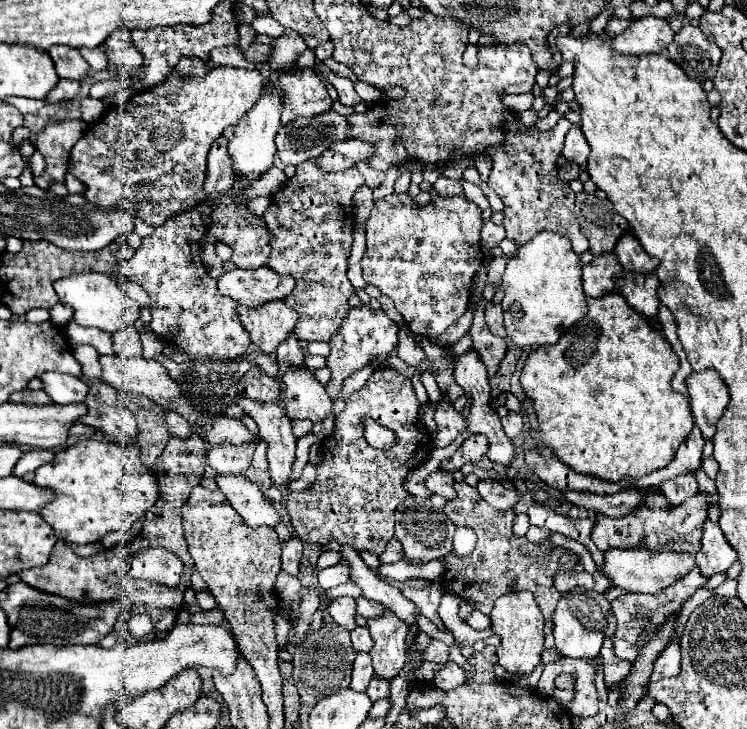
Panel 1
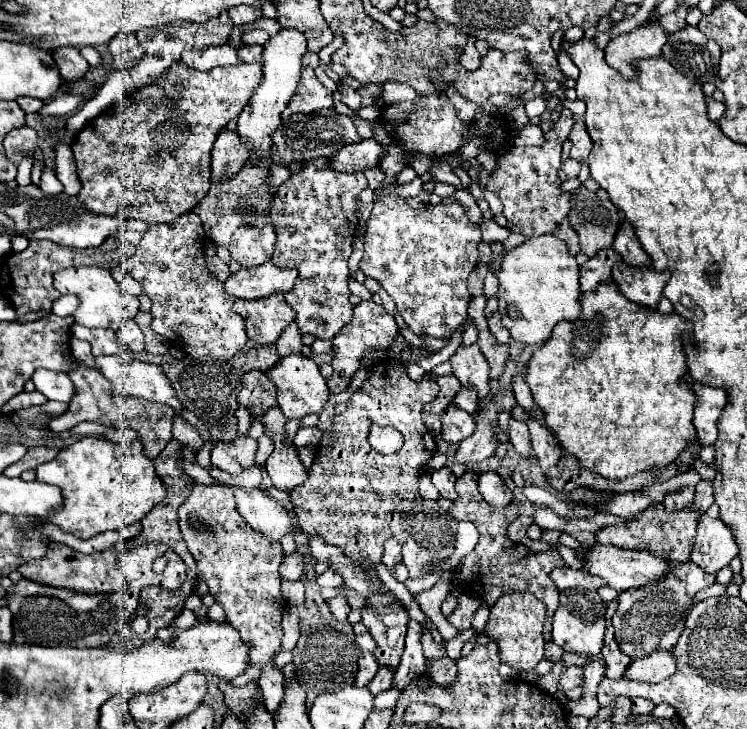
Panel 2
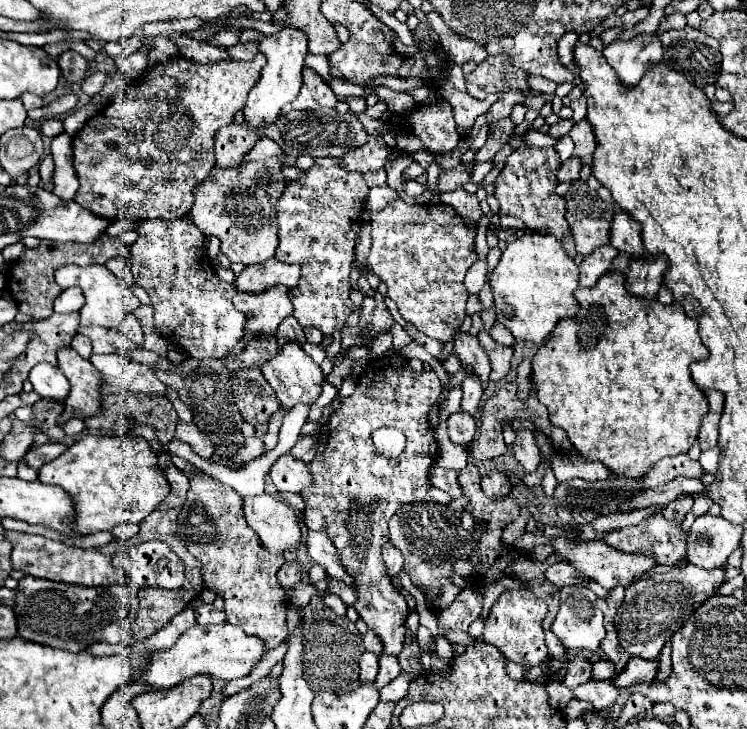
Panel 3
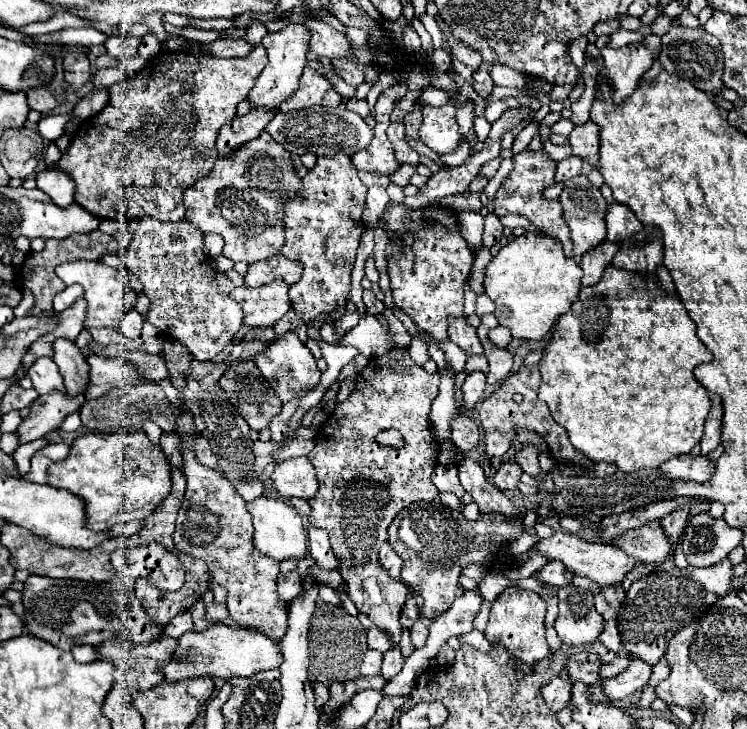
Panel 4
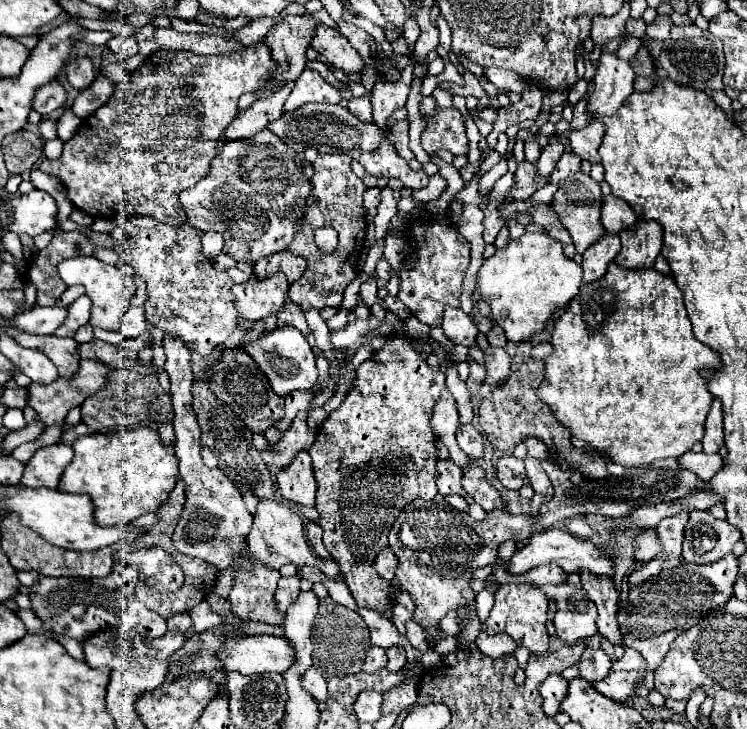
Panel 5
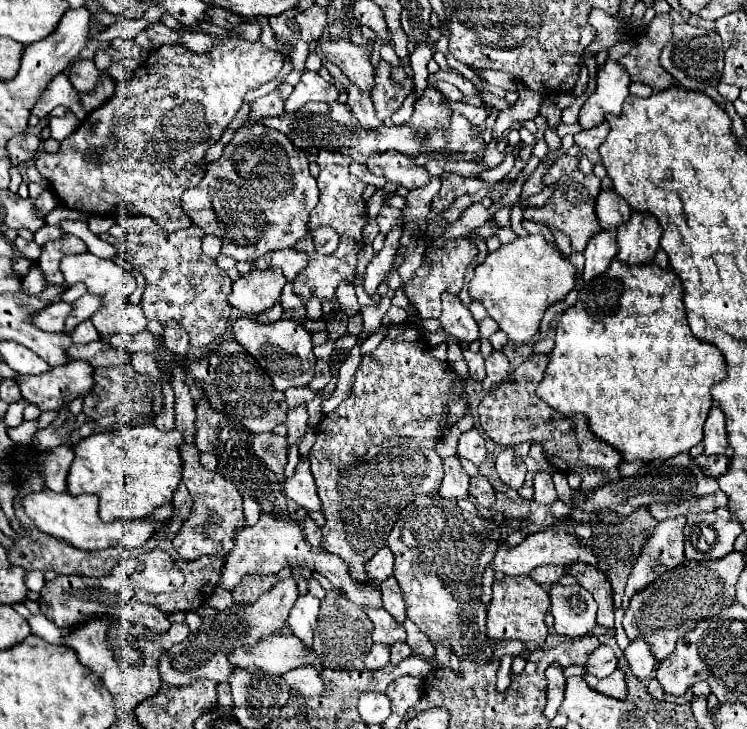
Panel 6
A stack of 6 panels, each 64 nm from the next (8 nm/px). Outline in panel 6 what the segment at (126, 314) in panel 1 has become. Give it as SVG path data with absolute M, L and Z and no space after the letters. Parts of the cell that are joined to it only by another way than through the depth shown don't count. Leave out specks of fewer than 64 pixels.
M90 252L86 254L76 254L76 256L64 256L64 260L60 262L60 272L64 276L64 282L68 286L82 282L86 284L90 294L98 294L102 298L102 306L92 314L92 324L96 326L98 332L104 334L114 334L116 326L114 326L114 312L118 308L124 308L128 304L128 296L136 290L136 280L130 272L124 272L116 262L112 260L102 260Z

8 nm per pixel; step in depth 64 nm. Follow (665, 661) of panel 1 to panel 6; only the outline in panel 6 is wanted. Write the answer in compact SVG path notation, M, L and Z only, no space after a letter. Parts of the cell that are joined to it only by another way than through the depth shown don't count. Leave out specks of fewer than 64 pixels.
M616 668L608 678L594 678L592 674L584 674L584 680L588 686L592 686L596 692L604 694L604 696L610 696L610 698L616 698L616 700L624 700L626 698L626 692L628 692L628 686L626 686L626 676L620 668Z

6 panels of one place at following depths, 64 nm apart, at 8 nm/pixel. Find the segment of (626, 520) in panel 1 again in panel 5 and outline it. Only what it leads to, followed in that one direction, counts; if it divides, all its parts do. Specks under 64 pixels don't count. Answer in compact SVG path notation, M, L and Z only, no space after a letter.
M646 528L634 538L634 558L640 562L650 562L656 554L662 552L662 544L656 528Z

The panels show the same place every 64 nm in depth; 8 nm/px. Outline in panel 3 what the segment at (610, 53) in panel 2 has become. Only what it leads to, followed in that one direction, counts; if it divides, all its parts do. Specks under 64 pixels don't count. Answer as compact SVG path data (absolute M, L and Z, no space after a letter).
M638 34L632 40L614 40L602 54L616 70L622 84L636 86L650 62L662 60L662 42L658 34Z

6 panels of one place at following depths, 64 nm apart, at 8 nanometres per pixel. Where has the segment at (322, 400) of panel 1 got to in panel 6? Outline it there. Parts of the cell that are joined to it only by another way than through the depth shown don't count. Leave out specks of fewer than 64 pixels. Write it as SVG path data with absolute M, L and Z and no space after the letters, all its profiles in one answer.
M238 318L232 324L234 338L242 344L242 348L252 354L258 364L266 370L266 374L272 378L272 384L276 390L284 392L288 388L308 386L314 378L314 364L316 356L312 354L312 338L310 332L298 326L292 320L278 320L274 324L258 324L256 320Z

